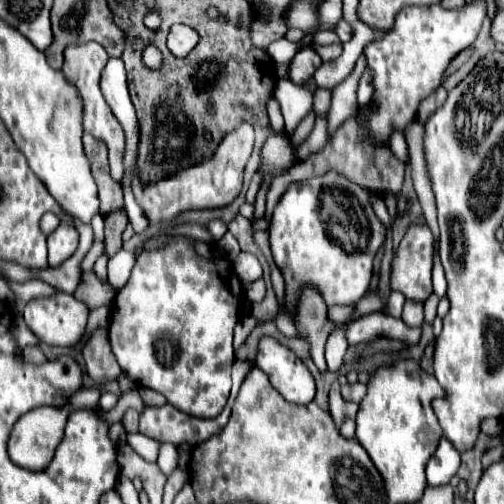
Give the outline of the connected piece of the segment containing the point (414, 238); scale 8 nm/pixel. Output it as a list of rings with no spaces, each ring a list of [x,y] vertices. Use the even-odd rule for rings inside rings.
[[[412,225],[400,243],[392,263],[392,289],[402,291],[406,299],[426,301],[432,293],[432,233],[428,227]]]

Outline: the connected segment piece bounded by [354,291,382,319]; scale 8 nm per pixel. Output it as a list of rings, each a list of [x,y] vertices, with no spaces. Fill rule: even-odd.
[[[372,291],[370,295],[366,295],[366,297],[360,299],[354,319],[362,317],[362,315],[366,315],[366,313],[370,313],[370,311],[382,311],[382,301],[380,301],[380,297],[378,297],[376,291]]]

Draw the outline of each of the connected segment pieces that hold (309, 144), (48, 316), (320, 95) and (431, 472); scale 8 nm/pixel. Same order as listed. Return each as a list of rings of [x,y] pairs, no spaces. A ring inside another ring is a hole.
[[[320,115],[316,119],[316,125],[314,125],[310,137],[300,145],[298,157],[300,159],[306,159],[308,155],[318,153],[326,143],[328,143],[328,115]]]
[[[54,293],[52,297],[40,297],[28,301],[28,305],[24,307],[24,321],[40,343],[72,347],[82,337],[84,325],[88,323],[88,305],[78,301],[74,295]]]
[[[316,89],[314,91],[314,109],[316,113],[326,113],[330,109],[330,101],[332,101],[332,91],[330,89]]]
[[[442,437],[436,453],[430,457],[426,467],[428,485],[446,485],[456,475],[460,467],[460,453],[454,449],[454,445]]]

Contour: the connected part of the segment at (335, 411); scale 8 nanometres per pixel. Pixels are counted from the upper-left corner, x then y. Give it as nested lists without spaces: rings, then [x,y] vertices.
[[[335,381],[329,391],[329,412],[337,426],[345,417],[355,418],[359,409],[359,404],[342,399],[340,388],[339,382]]]

